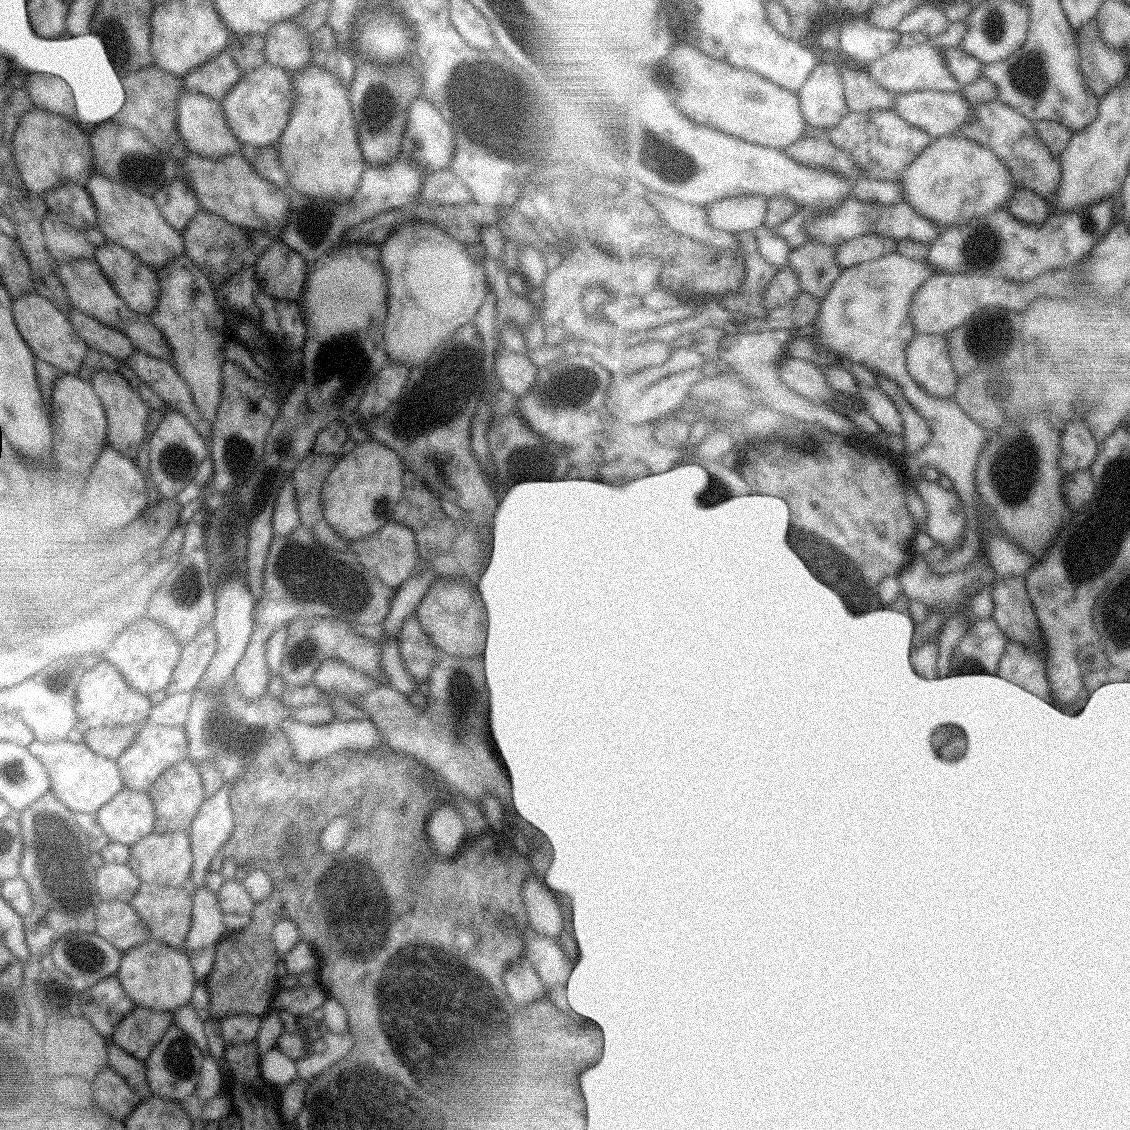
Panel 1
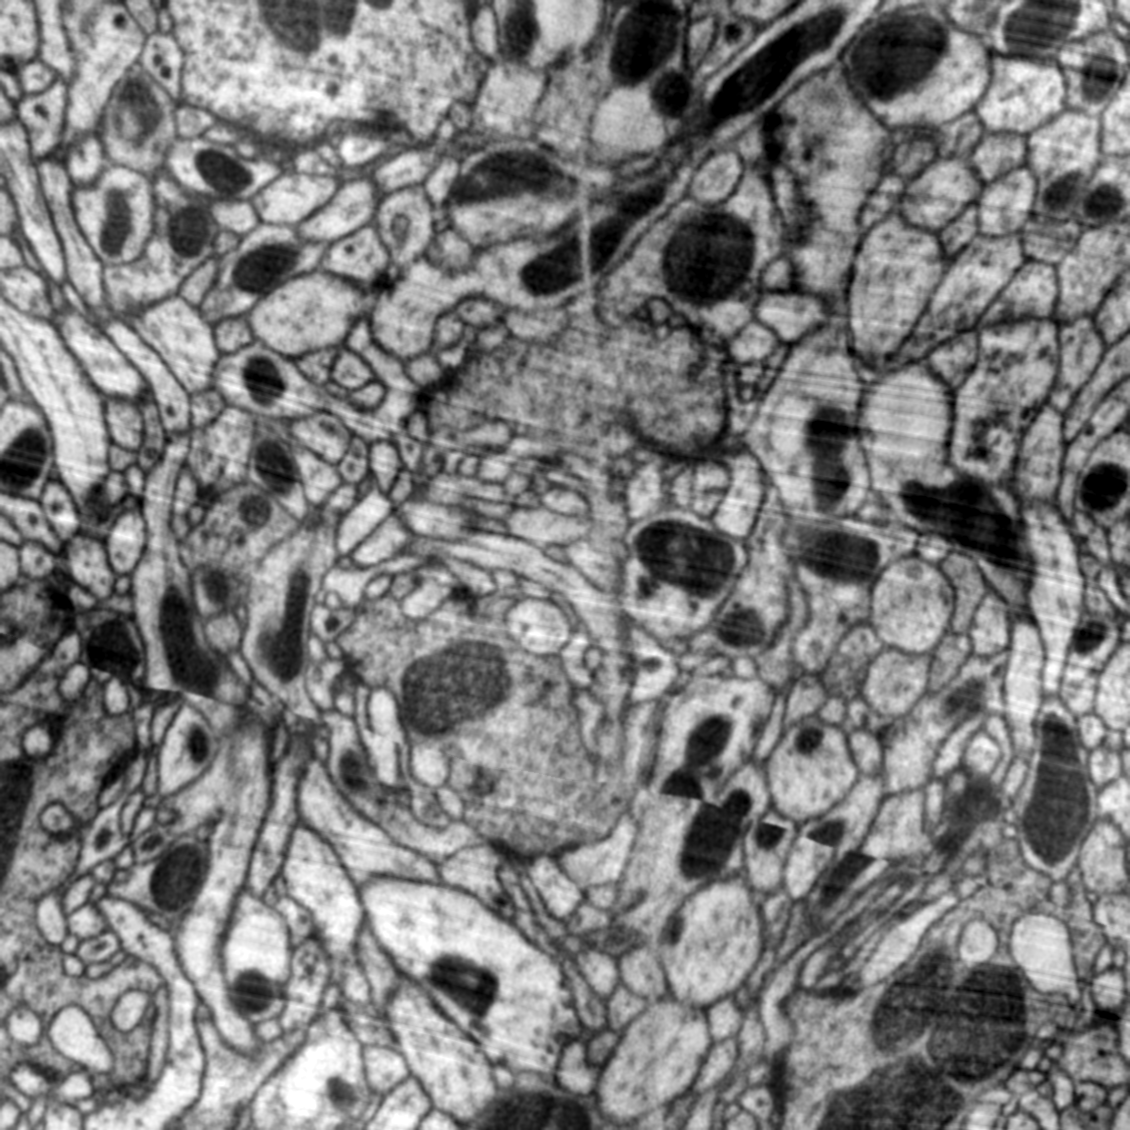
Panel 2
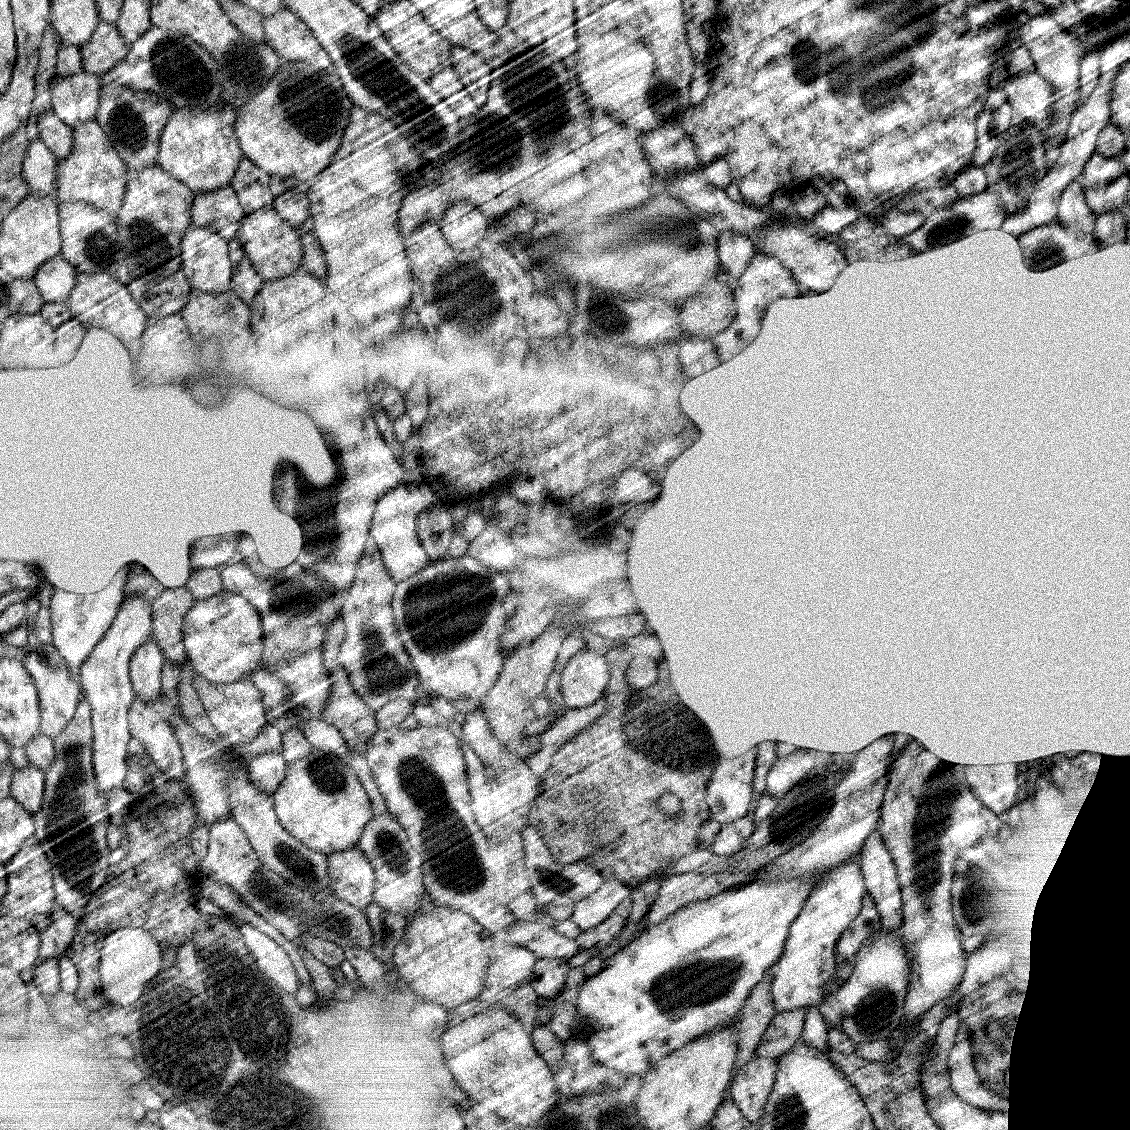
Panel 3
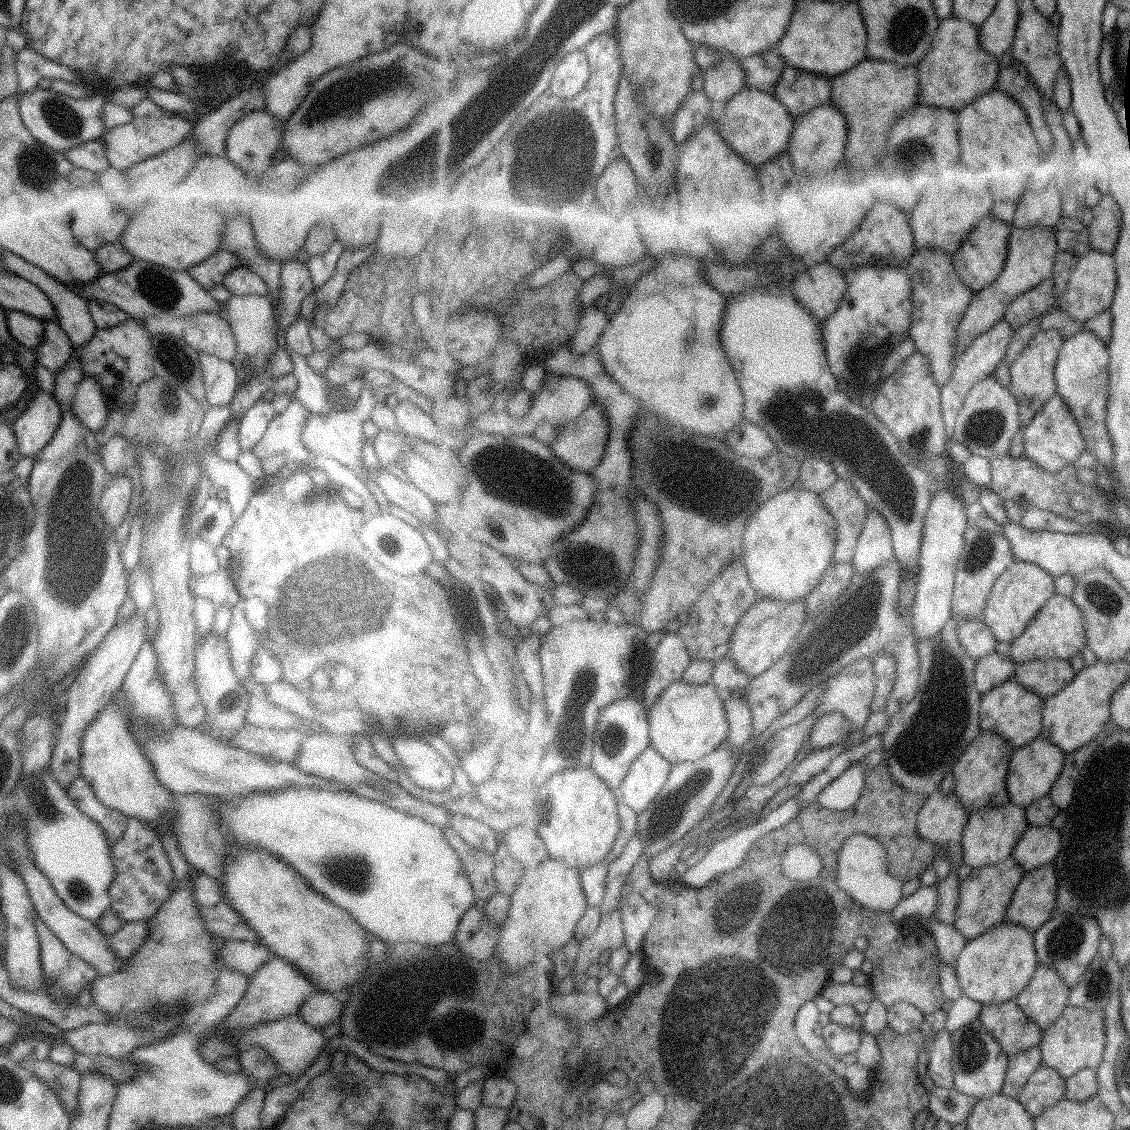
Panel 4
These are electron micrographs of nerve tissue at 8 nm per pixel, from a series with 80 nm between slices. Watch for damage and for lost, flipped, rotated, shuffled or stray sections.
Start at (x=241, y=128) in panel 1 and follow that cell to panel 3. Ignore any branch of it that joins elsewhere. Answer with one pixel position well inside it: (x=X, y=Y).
(x=272, y=248)

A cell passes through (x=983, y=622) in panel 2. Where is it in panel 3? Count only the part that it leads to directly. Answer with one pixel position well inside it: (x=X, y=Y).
(x=143, y=674)

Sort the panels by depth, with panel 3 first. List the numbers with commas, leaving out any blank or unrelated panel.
3, 2, 4, 1

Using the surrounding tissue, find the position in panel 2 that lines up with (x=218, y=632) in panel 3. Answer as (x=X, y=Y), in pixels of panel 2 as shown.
(x=918, y=598)

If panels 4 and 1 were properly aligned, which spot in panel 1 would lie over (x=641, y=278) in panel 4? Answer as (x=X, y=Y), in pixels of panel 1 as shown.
(x=442, y=221)

